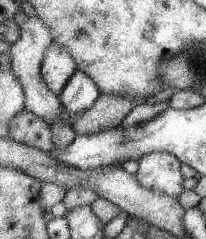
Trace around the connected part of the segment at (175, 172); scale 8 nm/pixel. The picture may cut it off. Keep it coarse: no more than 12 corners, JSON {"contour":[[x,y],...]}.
{"contour":[[153,151],[131,175],[144,189],[178,198],[179,161]]}

